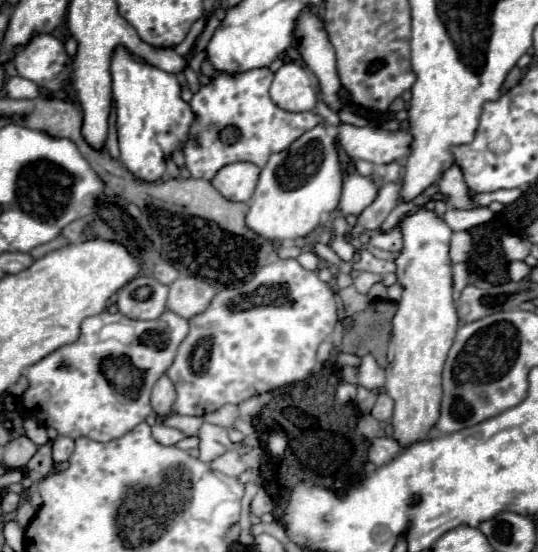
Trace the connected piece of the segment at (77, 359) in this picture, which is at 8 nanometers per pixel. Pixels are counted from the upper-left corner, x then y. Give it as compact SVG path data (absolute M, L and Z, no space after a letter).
M165 310L157 320L131 320L121 316L119 312L109 314L101 312L97 316L85 318L81 324L81 334L77 342L67 344L37 364L25 370L29 378L29 388L23 398L17 400L19 410L25 418L33 418L43 426L51 426L61 436L69 438L91 438L97 442L109 442L121 438L125 432L133 430L141 424L153 410L149 404L153 384L165 374L169 364L177 354L179 344L189 334L189 320Z

